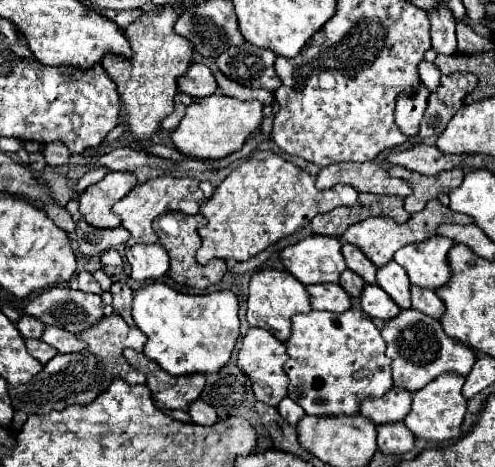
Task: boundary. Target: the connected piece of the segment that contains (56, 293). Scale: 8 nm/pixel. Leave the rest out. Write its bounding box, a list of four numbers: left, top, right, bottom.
[25,287,103,333]

